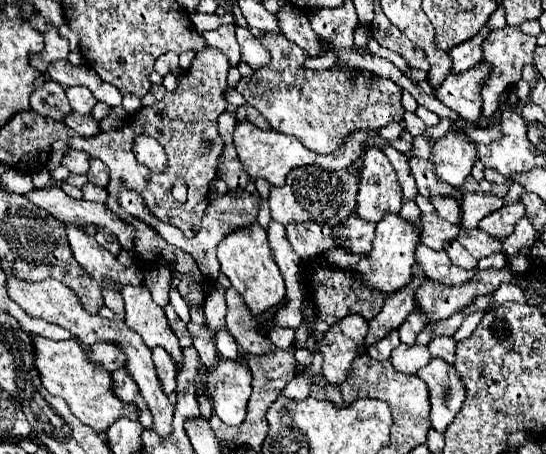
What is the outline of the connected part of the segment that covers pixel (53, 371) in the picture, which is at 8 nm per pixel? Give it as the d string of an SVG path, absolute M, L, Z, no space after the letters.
M32 335L32 347L34 347L34 367L42 379L44 389L50 395L62 397L70 411L88 427L92 427L98 433L104 433L120 415L128 415L132 419L138 419L136 407L128 407L128 403L120 403L112 391L108 391L108 371L100 371L100 367L88 367L84 363L86 351L74 341L52 341L40 335Z

